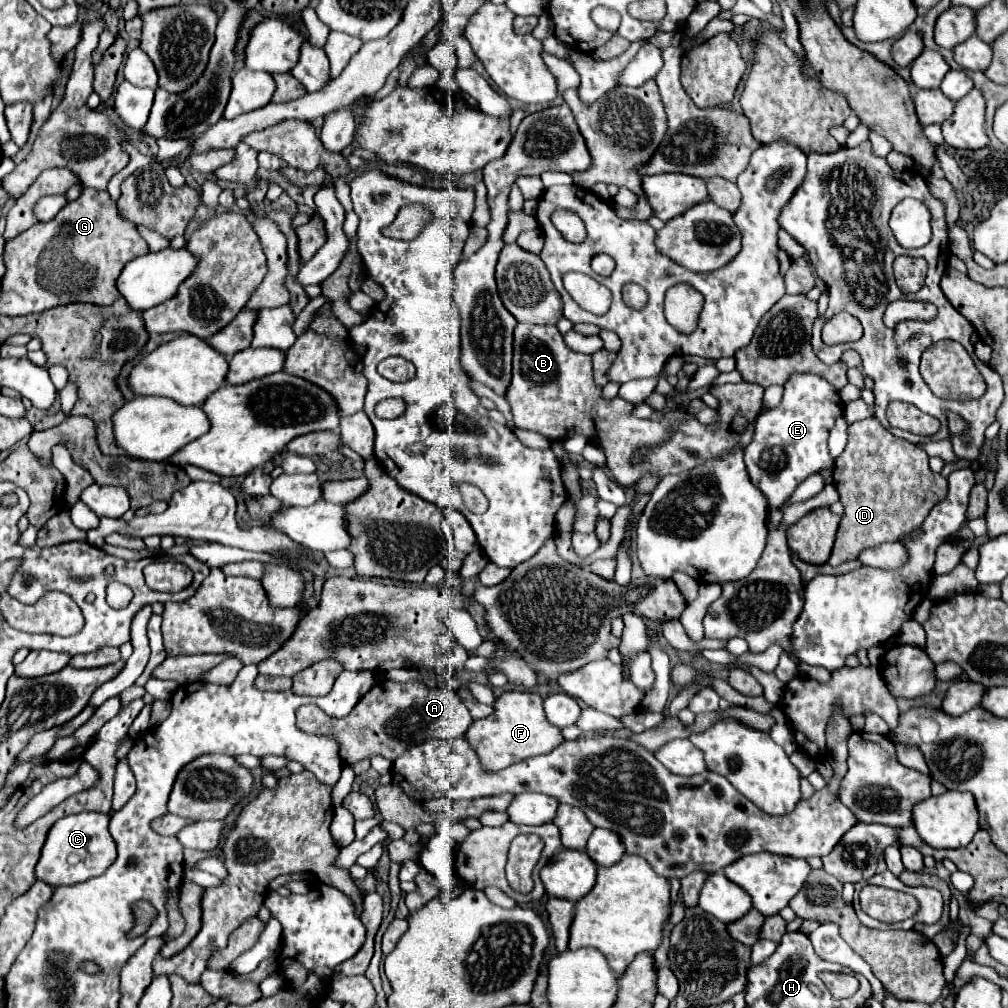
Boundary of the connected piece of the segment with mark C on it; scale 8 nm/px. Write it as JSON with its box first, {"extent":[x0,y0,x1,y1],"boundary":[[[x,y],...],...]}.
{"extent":[36,812,116,888],"boundary":[[[78,812],[58,820],[46,838],[42,856],[36,866],[36,880],[50,884],[52,888],[64,884],[78,884],[100,876],[116,860],[116,844],[108,832],[110,816],[98,812]]]}

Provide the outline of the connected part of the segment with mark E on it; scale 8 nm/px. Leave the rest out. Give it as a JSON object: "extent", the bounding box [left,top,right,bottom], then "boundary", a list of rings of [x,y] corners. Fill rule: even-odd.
{"extent":[744,374,842,510],"boundary":[[[792,374],[784,386],[780,406],[758,416],[752,442],[744,450],[744,464],[750,480],[766,494],[768,510],[782,508],[804,478],[834,466],[828,450],[828,432],[840,414],[842,400],[824,378],[816,374]]]}

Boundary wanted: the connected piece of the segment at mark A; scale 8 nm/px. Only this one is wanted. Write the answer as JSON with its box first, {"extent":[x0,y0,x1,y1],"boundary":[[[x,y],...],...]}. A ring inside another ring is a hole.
{"extent":[296,680,472,764],"boundary":[[[390,680],[376,684],[346,718],[332,720],[318,706],[308,704],[296,710],[296,720],[298,728],[306,732],[332,734],[340,744],[340,758],[348,764],[376,754],[394,762],[400,754],[430,738],[462,738],[472,724],[472,716],[454,688],[428,688],[422,682],[396,684]]]}

